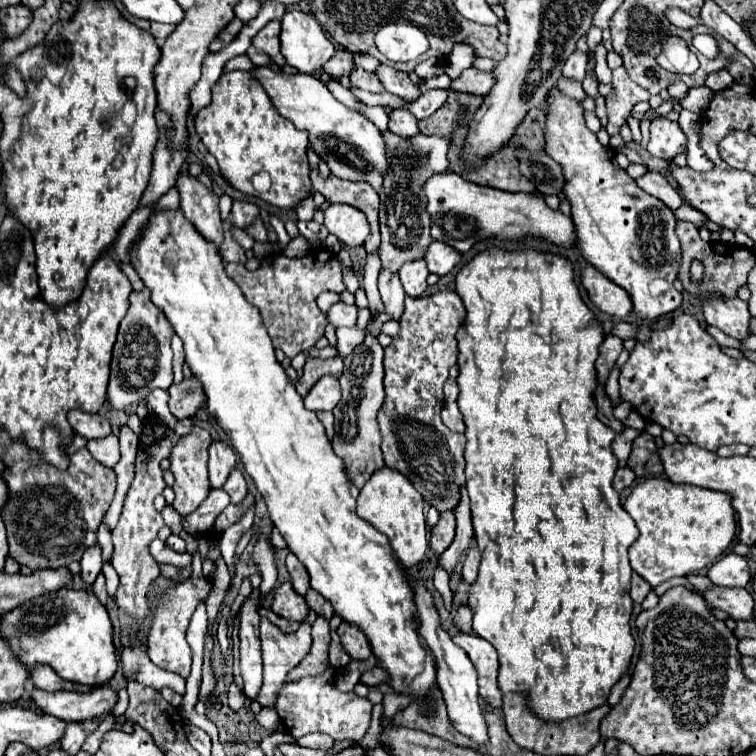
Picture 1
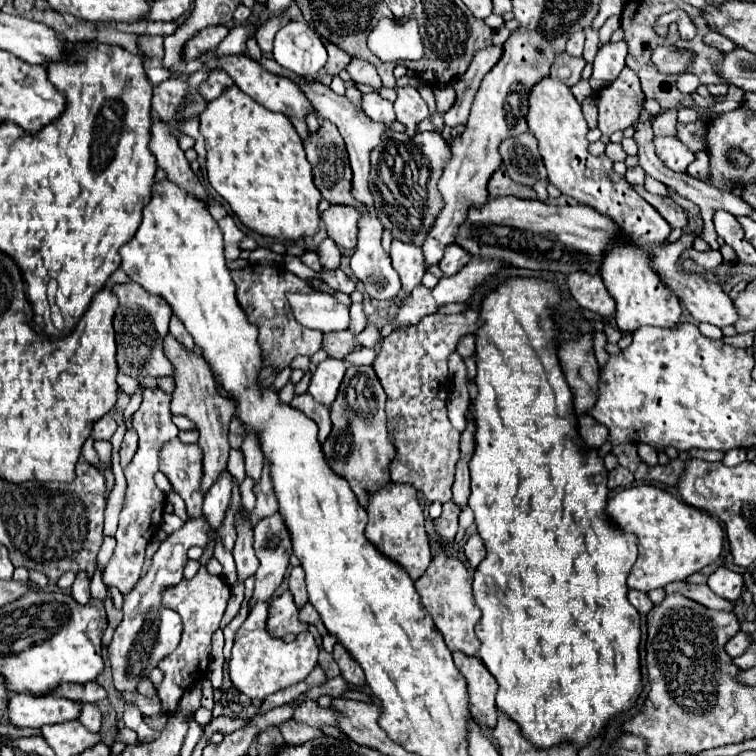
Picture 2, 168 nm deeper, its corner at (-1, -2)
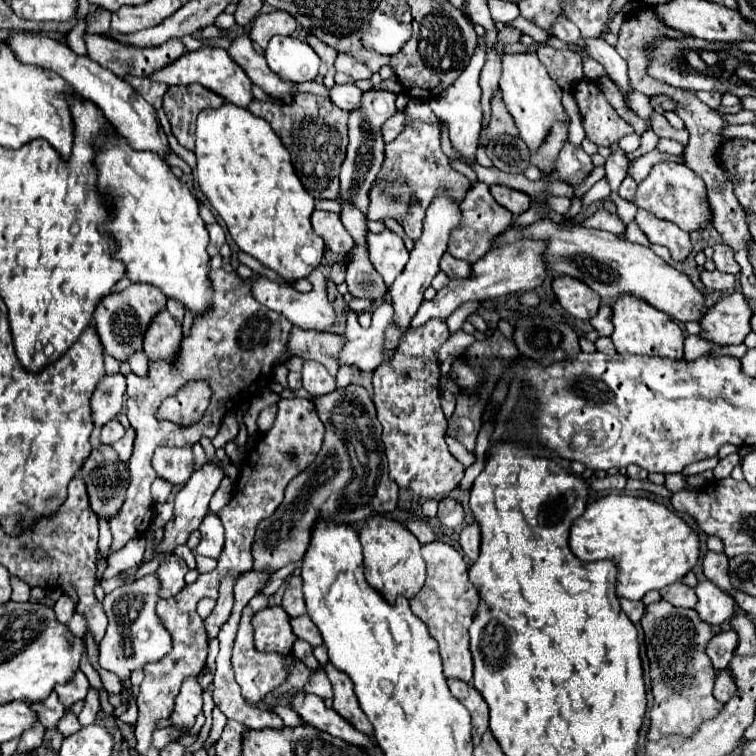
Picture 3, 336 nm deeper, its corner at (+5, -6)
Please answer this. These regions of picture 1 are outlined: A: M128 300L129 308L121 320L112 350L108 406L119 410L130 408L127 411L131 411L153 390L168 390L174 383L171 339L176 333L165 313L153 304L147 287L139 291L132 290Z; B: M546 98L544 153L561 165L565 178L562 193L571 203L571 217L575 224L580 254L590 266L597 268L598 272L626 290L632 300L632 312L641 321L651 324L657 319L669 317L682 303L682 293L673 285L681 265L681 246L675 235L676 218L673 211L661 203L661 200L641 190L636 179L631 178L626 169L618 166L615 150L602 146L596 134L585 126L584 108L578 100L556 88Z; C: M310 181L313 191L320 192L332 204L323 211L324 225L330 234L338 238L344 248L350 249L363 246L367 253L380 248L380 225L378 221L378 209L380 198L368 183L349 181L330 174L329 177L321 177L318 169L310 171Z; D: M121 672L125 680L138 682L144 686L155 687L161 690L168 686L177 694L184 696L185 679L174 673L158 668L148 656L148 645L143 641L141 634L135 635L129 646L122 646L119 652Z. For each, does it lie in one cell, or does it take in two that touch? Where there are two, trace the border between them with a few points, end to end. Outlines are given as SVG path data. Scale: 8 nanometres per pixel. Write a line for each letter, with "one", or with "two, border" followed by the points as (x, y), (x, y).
A: one
B: one
C: two, border (332, 203), (353, 205), (364, 215), (369, 225), (369, 233), (363, 245)
D: one

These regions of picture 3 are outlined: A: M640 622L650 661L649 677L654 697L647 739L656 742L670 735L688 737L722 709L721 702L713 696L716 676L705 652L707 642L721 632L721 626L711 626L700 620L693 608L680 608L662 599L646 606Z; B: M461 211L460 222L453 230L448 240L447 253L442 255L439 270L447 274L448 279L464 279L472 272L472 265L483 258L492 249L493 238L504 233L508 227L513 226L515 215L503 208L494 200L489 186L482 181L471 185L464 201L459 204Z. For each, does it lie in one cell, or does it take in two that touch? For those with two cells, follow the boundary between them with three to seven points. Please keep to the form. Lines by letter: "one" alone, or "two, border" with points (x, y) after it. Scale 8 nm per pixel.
A: one
B: two, border (446, 253), (451, 254), (457, 259), (464, 259), (471, 265)

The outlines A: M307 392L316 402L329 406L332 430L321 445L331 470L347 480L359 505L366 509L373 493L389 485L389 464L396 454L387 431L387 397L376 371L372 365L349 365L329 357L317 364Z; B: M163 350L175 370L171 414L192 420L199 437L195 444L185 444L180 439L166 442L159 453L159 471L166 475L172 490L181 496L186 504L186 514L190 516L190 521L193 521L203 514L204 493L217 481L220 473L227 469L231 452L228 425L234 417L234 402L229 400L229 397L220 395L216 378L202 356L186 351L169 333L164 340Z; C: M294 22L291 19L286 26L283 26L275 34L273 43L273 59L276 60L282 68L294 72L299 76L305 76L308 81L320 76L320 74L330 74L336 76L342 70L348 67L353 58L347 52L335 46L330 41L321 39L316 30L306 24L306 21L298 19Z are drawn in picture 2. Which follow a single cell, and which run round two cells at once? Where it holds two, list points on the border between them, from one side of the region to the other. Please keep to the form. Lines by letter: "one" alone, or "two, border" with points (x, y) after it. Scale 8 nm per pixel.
A: two, border (349, 365), (339, 384), (337, 394), (329, 407)
B: two, border (196, 443), (199, 445), (202, 453), (201, 489), (203, 493)
C: two, border (324, 40), (323, 46), (327, 52), (324, 72)

